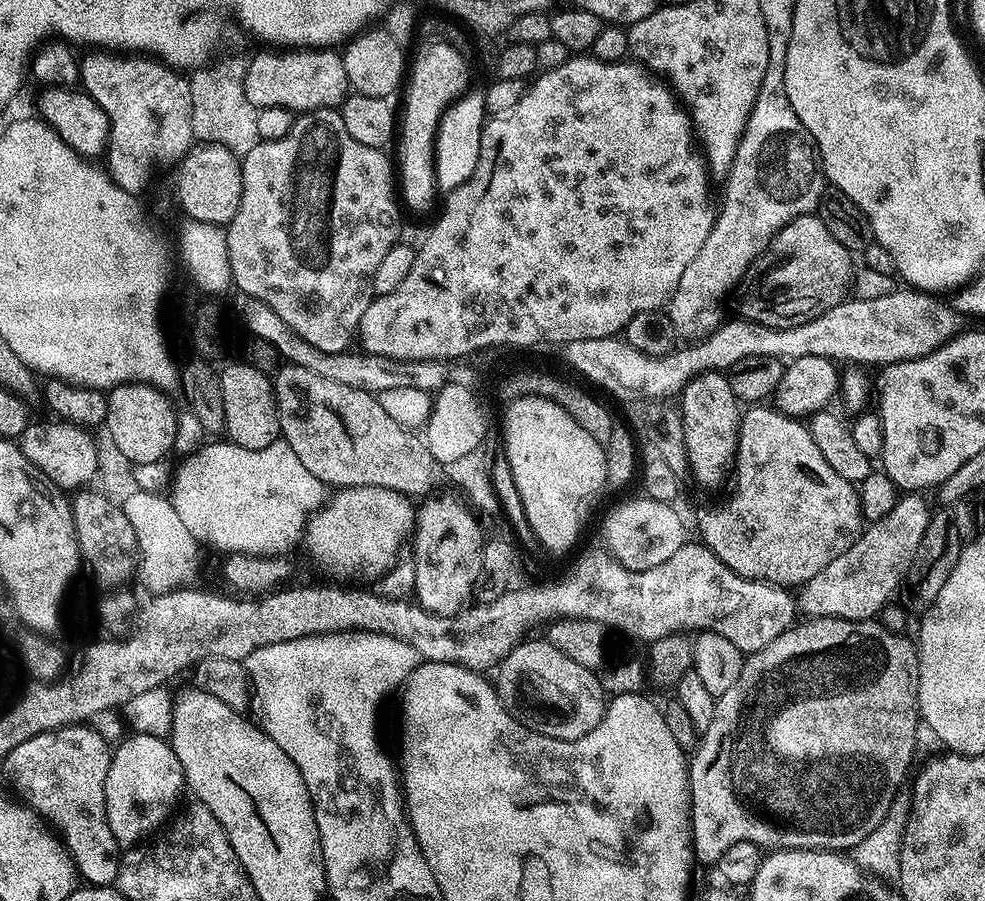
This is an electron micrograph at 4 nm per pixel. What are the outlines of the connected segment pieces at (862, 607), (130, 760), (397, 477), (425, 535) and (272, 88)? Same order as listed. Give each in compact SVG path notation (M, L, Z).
M904 494L880 520L873 520L860 537L830 566L805 581L800 592L800 608L808 618L835 616L841 620L871 620L879 617L885 604L896 595L900 579L906 576L906 565L914 558L930 513L918 494Z
M133 733L113 749L106 774L106 816L117 845L132 846L148 832L159 829L171 815L180 790L183 772L171 745L159 735Z
M285 363L275 373L274 388L275 384L276 416L280 419L279 435L288 443L290 450L298 454L302 466L306 466L306 470L310 470L310 474L314 474L314 478L321 480L323 485L370 484L402 492L412 498L415 492L435 493L432 491L436 484L443 482L445 465L435 460L425 441L419 435L416 437L411 427L404 427L390 417L373 393L331 381L302 366L289 363Z
M448 496L442 497L441 500L432 499L436 498L425 499L428 501L423 507L419 507L414 529L414 541L416 540L416 561L412 564L412 584L416 587L414 600L428 612L455 614L473 599L472 587L475 586L476 579L478 581L481 579L484 570L486 537L475 518L462 505Z
M264 50L261 56L247 61L242 79L246 98L256 108L285 108L293 114L319 108L339 109L349 95L343 55L336 50L280 50L277 56Z

